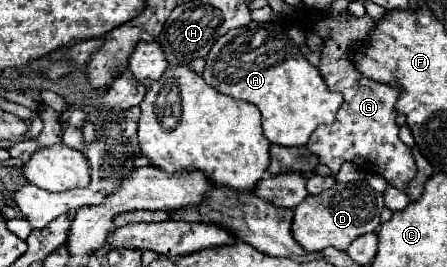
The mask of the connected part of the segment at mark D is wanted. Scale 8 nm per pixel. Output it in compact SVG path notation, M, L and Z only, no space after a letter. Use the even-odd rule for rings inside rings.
M366 181L336 183L330 191L324 191L320 197L308 195L294 209L292 237L306 251L322 251L324 247L336 247L338 251L346 251L356 237L378 231L382 209L382 193L374 191Z

